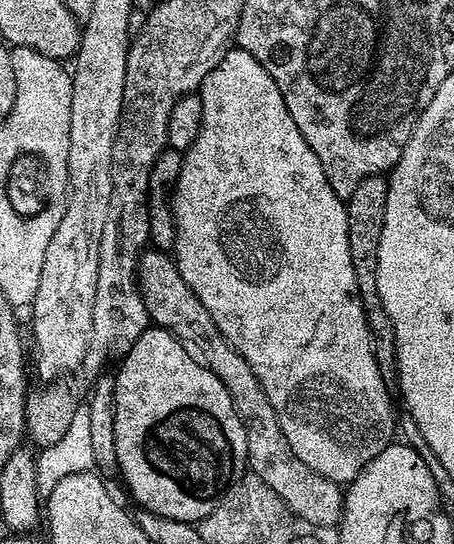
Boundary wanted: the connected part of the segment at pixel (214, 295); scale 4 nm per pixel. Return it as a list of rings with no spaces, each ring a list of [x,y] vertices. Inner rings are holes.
[[[238,47],[228,49],[221,63],[209,71],[197,94],[203,108],[200,133],[183,153],[181,175],[177,179],[175,195],[171,198],[176,232],[174,263],[181,271],[181,279],[189,283],[193,295],[197,295],[197,299],[205,303],[205,311],[213,315],[213,323],[217,323],[221,335],[225,335],[241,359],[253,367],[265,395],[269,395],[269,403],[273,403],[273,411],[277,411],[281,431],[297,459],[301,459],[305,467],[317,471],[317,475],[325,475],[325,479],[349,483],[386,445],[392,444],[395,413],[391,410],[392,390],[388,389],[385,379],[381,379],[381,371],[377,367],[375,341],[371,337],[372,322],[365,315],[357,291],[357,275],[353,275],[353,255],[349,251],[349,219],[344,198],[339,197],[333,187],[329,187],[321,159],[313,155],[313,147],[309,147],[309,143],[305,143],[305,135],[297,131],[297,123],[293,123],[293,115],[289,115],[285,99],[281,99],[281,91],[277,83],[273,83],[273,75],[269,75],[269,71],[257,63],[252,53]]]

